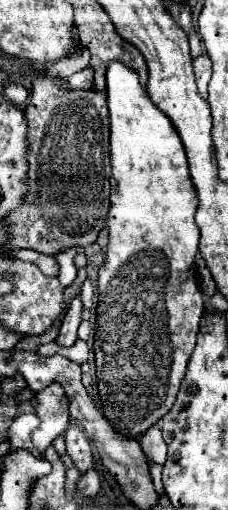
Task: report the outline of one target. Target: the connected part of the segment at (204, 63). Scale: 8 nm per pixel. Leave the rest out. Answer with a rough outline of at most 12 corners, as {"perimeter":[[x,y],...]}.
{"perimeter":[[208,57],[194,59],[198,93],[208,97],[212,61]]}

